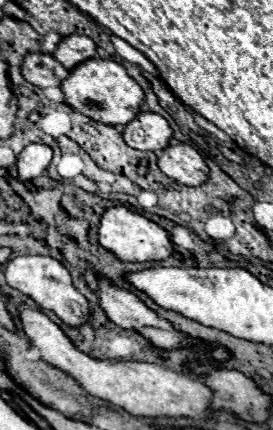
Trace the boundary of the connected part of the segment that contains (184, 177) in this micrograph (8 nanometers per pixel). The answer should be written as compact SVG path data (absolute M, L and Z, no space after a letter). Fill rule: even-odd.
M170 142L158 154L158 168L186 186L200 186L208 180L208 166L204 158L190 146L182 142Z

